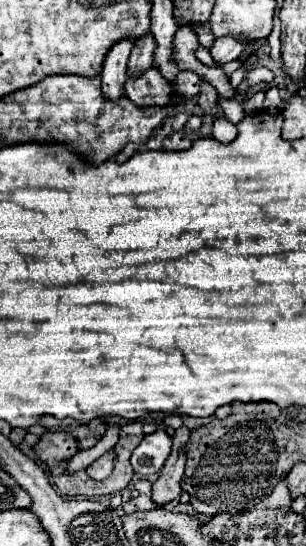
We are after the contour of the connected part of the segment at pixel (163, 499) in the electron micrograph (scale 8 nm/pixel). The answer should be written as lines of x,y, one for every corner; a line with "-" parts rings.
181,426
173,436
173,452
161,470
159,480
153,484
153,502
157,506
165,506
181,496
181,478
185,468
183,444
187,442
189,442
189,428

